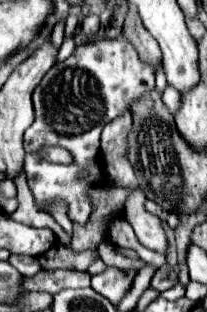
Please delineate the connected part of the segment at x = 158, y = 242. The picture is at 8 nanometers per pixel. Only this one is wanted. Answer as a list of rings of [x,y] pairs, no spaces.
[[[135,188],[133,194],[129,196],[125,218],[133,226],[139,242],[145,248],[165,256],[169,242],[167,242],[167,236],[165,236],[165,230],[163,230],[163,220],[153,216],[153,214],[149,214],[143,208],[143,204],[145,204],[145,194],[141,192],[141,188]]]

